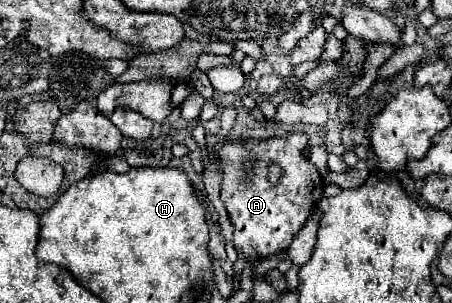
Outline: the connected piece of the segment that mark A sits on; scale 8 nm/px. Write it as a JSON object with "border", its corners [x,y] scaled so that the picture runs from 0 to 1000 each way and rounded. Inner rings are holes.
{"border":[[[626,436],[595,462],[498,469],[480,502],[480,548],[493,574],[489,667],[498,673],[507,719],[520,746],[515,805],[529,832],[529,858],[515,891],[529,911],[551,851],[586,851],[639,818],[648,779],[684,719],[688,693],[715,640],[715,587],[706,561],[670,515],[670,488],[684,475],[675,436]],[[617,535],[626,554],[622,601],[600,620],[591,607],[591,548]],[[540,545],[551,545],[560,574],[542,574]]]}

